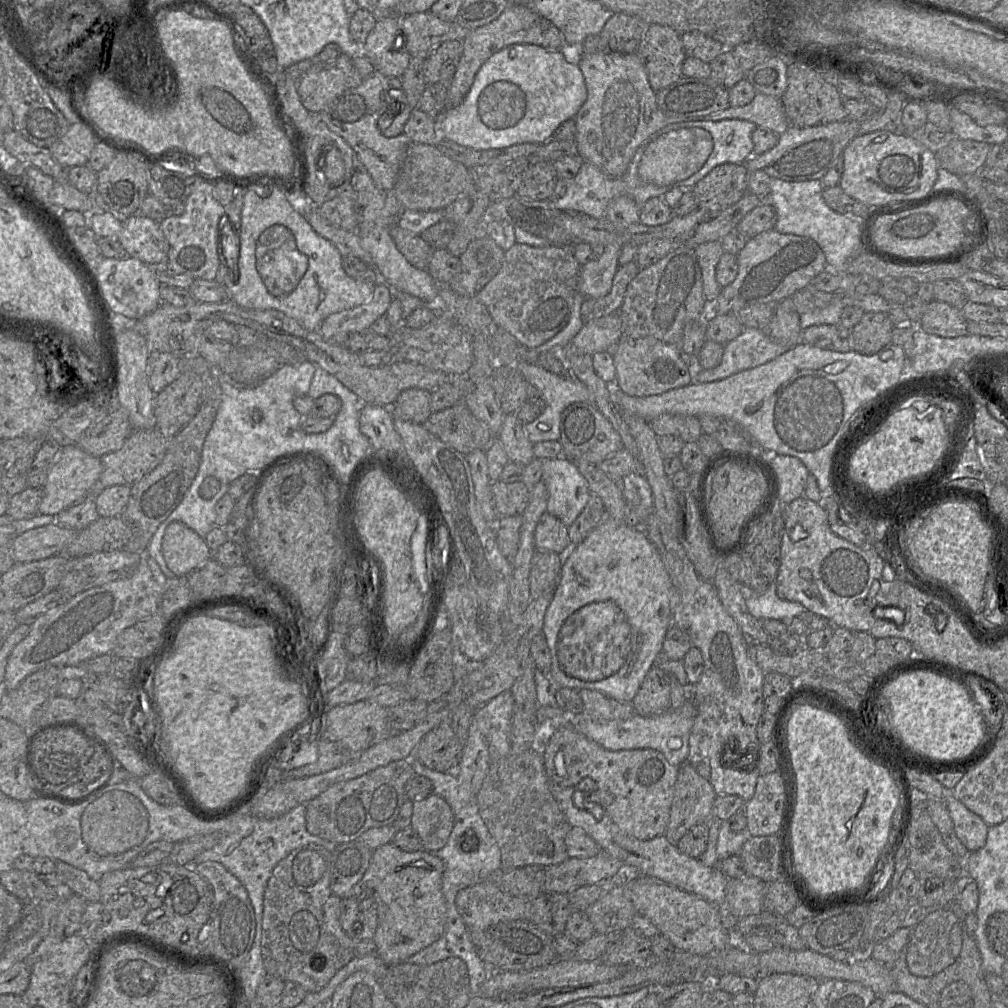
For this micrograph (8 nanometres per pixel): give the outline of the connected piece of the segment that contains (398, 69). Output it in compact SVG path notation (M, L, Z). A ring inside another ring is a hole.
M378 18L362 45L362 53L386 77L401 77L412 58L402 42L399 18Z

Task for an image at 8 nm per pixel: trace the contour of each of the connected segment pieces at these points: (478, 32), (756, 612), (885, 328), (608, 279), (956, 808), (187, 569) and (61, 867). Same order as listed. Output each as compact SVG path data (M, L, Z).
M509 4L495 20L475 28L463 39L463 51L454 77L449 84L446 108L460 105L484 62L494 53L513 44L533 44L549 50L561 50L565 41L559 29L532 6Z
M775 581L761 594L745 594L745 603L749 613L758 620L775 619L789 622L806 611L797 602L781 600L776 593Z
M865 312L850 330L852 351L873 355L891 343L893 324L887 313Z
M608 244L599 258L581 265L578 276L578 291L585 297L601 298L611 289L615 272L620 266L618 258L621 246Z
M946 791L944 802L953 821L955 834L961 843L969 852L982 848L986 842L989 826L951 792Z
M179 521L167 526L162 538L162 554L176 577L186 577L213 557L205 539Z
M55 861L55 863L55 872L61 883L69 887L73 894L82 896L87 902L100 900L99 882L89 877L85 871L66 862Z

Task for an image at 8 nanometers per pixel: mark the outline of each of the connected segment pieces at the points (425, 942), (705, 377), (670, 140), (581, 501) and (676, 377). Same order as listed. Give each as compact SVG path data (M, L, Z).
M383 844L373 850L369 867L362 879L352 888L351 896L366 892L377 903L378 924L372 938L377 947L377 956L387 966L396 965L437 941L443 934L446 923L446 903L442 892L444 864L435 854L421 849L408 852L392 844Z
M744 328L735 339L724 345L721 362L711 369L703 369L696 377L698 382L712 382L734 373L762 365L788 349L773 341L762 330Z
M741 119L719 121L691 120L665 126L650 136L636 151L621 177L611 177L592 163L584 162L569 183L565 195L552 201L559 210L584 213L604 219L608 204L616 197L630 196L643 205L653 197L662 197L671 188L692 189L713 168L724 163L743 163L753 154L752 133L756 124Z
M565 457L540 460L542 480L548 490L546 511L570 526L587 504L591 493L588 483L576 465Z
M655 337L621 340L612 350L618 389L630 396L644 397L664 393L691 383L688 367L680 356L680 348Z

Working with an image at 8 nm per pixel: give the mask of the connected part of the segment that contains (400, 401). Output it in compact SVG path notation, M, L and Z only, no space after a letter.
M420 388L403 390L392 405L393 422L394 417L400 417L416 424L423 424L432 414L430 395L430 391Z

